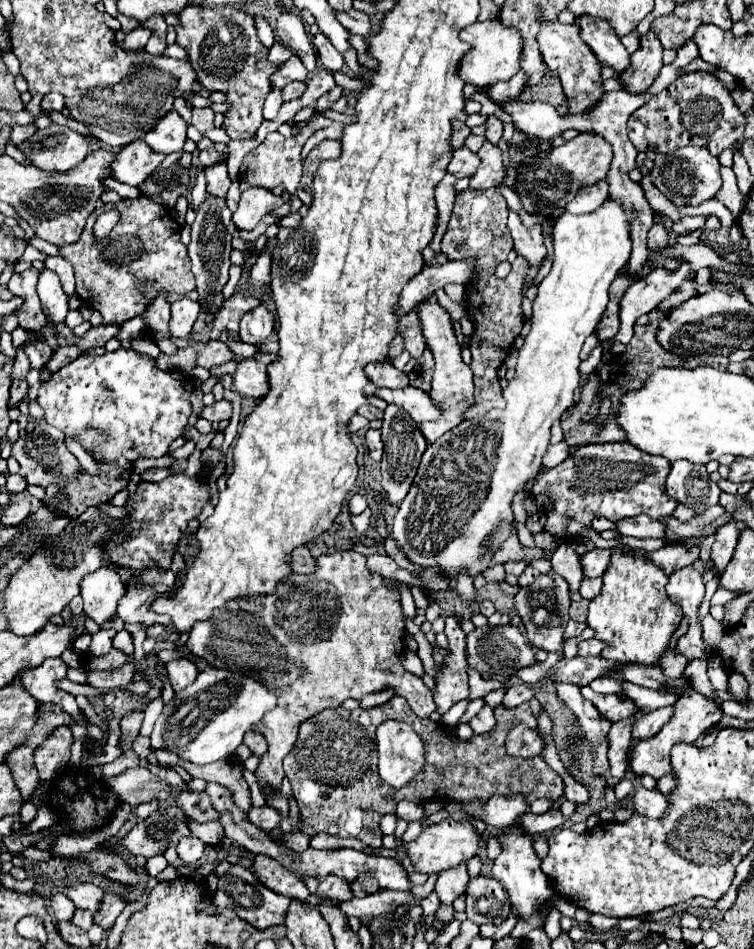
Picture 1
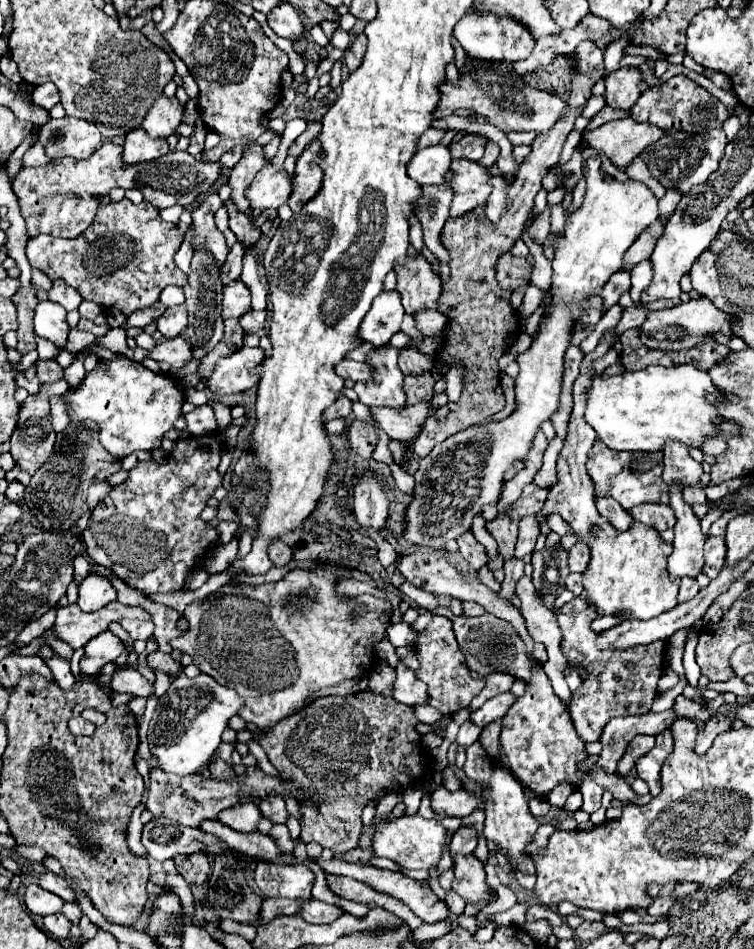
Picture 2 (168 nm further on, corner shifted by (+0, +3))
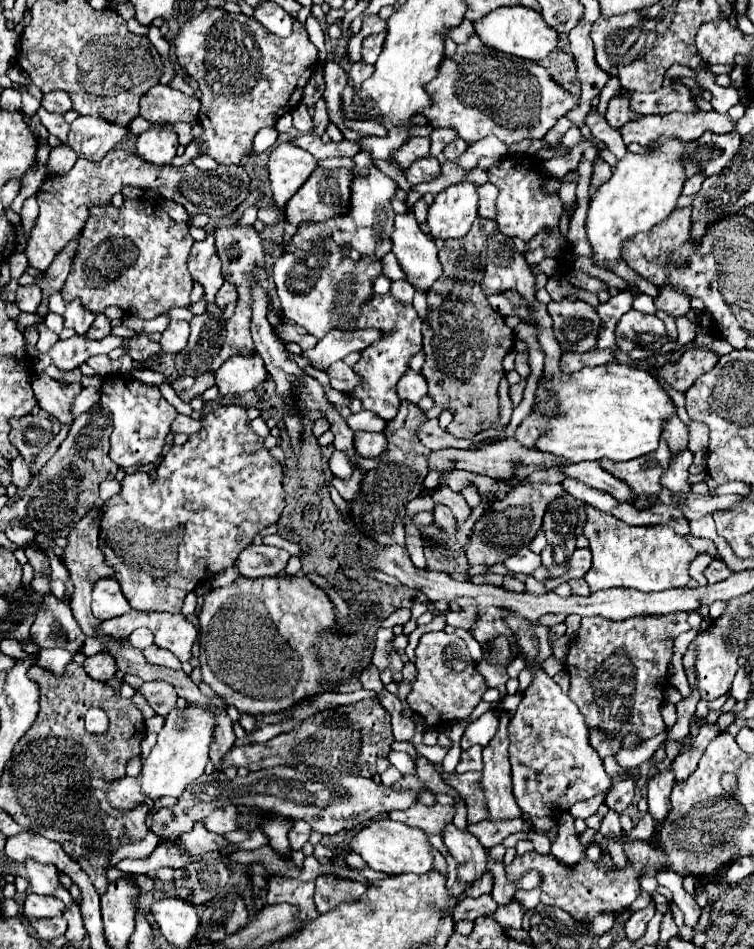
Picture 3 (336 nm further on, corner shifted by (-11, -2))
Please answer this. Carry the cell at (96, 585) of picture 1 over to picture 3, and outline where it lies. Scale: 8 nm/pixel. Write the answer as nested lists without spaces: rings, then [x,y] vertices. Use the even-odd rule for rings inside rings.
[[[102,578],[100,582],[96,582],[92,592],[92,612],[100,622],[122,616],[128,610],[130,602],[114,578]]]

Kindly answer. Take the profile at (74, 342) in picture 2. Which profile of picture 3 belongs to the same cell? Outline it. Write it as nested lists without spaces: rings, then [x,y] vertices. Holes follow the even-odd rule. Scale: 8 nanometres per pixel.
[[[98,314],[96,320],[92,322],[90,330],[84,334],[88,340],[102,340],[104,336],[110,334],[110,320],[104,314]]]

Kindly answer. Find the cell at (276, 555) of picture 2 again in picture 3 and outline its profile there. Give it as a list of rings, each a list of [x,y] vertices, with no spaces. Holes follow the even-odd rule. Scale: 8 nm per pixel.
[[[246,546],[236,560],[242,576],[246,578],[262,578],[262,576],[278,576],[288,562],[290,554],[276,546]]]

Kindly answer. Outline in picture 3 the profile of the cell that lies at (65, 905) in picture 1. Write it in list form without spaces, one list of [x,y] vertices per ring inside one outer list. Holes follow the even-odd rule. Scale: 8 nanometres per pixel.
[[[28,894],[24,900],[23,911],[30,918],[54,918],[64,914],[64,902],[56,896],[40,896]]]

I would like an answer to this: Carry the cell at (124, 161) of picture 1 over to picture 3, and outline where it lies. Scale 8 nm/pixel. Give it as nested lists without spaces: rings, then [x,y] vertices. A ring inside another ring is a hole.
[[[152,126],[136,138],[136,152],[150,164],[170,164],[178,150],[178,136],[160,126]]]

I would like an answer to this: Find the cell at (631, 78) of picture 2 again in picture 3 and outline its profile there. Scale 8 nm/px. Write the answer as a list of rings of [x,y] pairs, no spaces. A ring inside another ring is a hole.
[[[618,94],[610,100],[608,104],[608,112],[606,112],[606,120],[612,128],[620,128],[626,122],[632,122],[640,118],[632,108],[630,108],[630,98],[626,94]]]

